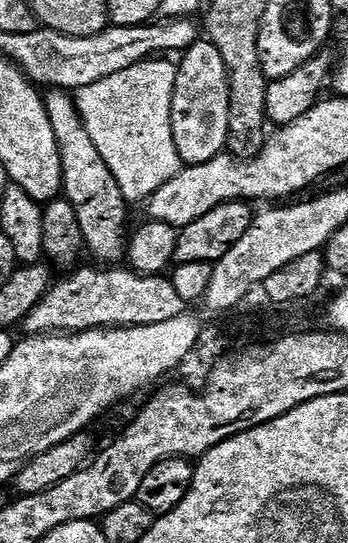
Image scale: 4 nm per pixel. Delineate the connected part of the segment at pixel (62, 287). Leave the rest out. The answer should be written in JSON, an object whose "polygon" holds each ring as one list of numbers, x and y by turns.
{"polygon":[[95,266,96,268,77,267,75,270,69,271,65,280,57,279,49,288,48,293,42,298,42,302,38,302,38,306,34,306,34,310,30,310,30,314,24,317,22,328,28,336,46,336,49,334,67,334,69,332,85,332,86,330,94,330,95,328,133,328,134,326,158,326,158,322,170,322,170,318,178,318,185,315,186,302,182,298,182,294,178,294,178,290,174,290,174,282,164,274,158,276,144,276,141,272,132,271,128,266]]}

